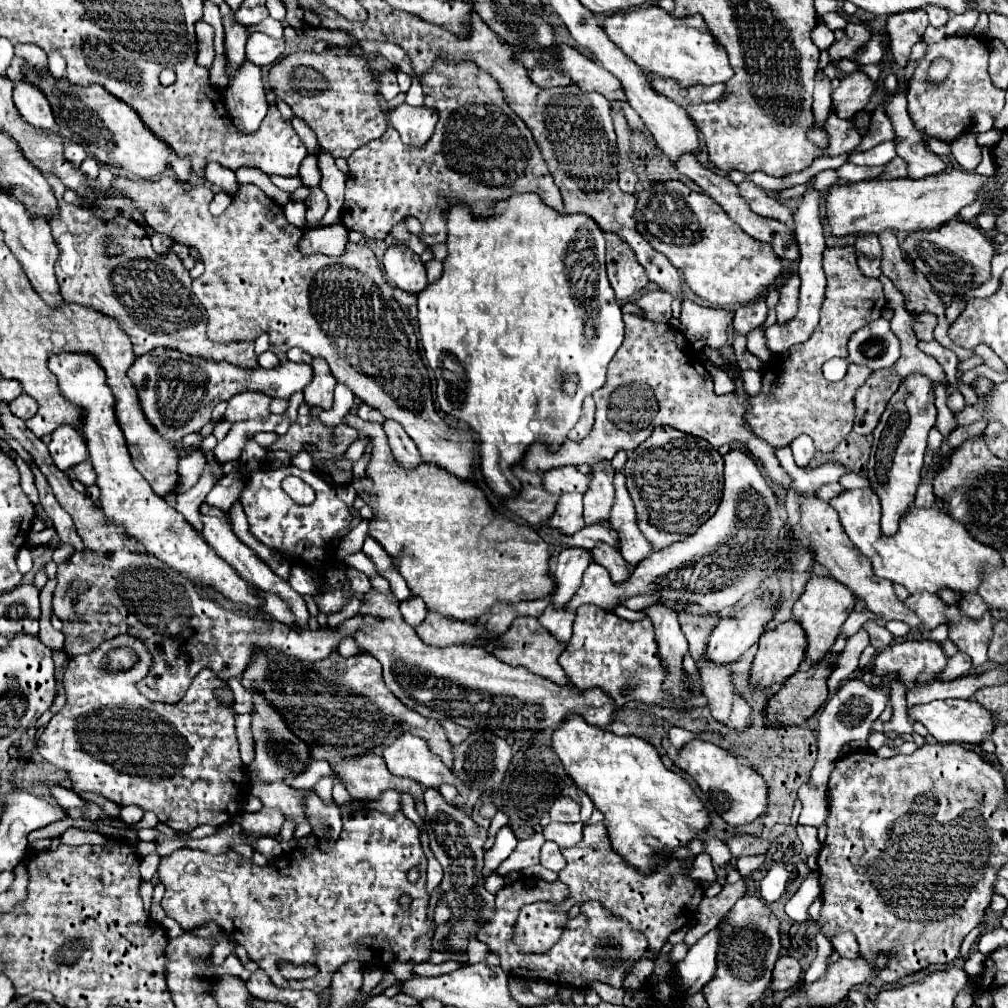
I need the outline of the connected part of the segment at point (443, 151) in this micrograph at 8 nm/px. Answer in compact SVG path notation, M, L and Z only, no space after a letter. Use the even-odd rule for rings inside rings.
M436 60L434 66L422 74L420 82L424 88L426 106L436 108L440 114L436 132L422 148L410 148L402 144L397 130L386 130L384 136L358 148L358 152L348 158L350 176L346 182L346 200L342 206L342 224L348 230L362 232L364 236L374 240L384 240L398 222L406 222L412 216L422 224L420 240L426 246L432 246L438 242L446 242L446 236L440 234L440 222L446 220L444 214L456 202L470 206L472 216L488 218L496 214L496 202L522 192L534 192L544 200L546 206L550 206L558 214L566 214L558 186L540 188L542 180L552 178L550 170L542 160L532 132L526 128L526 124L522 124L518 116L514 116L510 106L504 102L498 82L488 72L482 72L474 62L464 62L464 68L460 70L460 64L446 64L442 60ZM464 106L480 106L484 110L458 110Z

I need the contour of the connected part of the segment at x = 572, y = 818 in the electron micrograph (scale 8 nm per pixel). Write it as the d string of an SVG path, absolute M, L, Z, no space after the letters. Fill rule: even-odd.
M560 796L550 808L550 820L554 820L554 822L580 822L580 806L572 798Z

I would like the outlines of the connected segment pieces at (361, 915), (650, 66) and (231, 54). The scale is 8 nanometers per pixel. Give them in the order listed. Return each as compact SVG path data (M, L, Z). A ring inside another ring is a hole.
M356 810L344 822L342 834L332 848L322 852L316 846L298 846L270 860L262 868L256 866L250 858L242 858L242 862L236 862L230 860L226 854L212 856L202 850L182 848L160 860L158 874L162 878L160 882L166 886L166 894L160 904L168 918L176 920L184 932L192 932L208 922L214 922L228 938L238 940L238 944L246 948L248 958L254 960L278 988L308 988L314 992L322 992L330 986L334 972L346 962L358 960L368 968L386 970L394 962L428 962L432 954L432 938L436 926L428 920L430 894L426 890L426 854L422 850L416 824L408 820L402 812L380 814L376 810ZM410 868L420 870L416 882L408 880ZM402 894L408 894L412 898L408 908L400 906ZM280 960L288 960L294 964L314 964L318 972L324 972L326 976L318 974L310 980L288 982L280 976Z
M644 6L630 12L618 12L604 20L606 34L610 40L642 70L648 70L664 80L676 80L682 88L696 84L716 84L732 78L732 68L728 64L726 52L714 42L702 16L674 18L658 6Z
M234 14L230 16L224 16L222 18L224 22L224 30L226 30L226 60L228 60L228 72L232 76L232 72L236 72L242 62L246 60L246 54L244 54L244 48L246 48L246 42L248 42L248 30L244 24L236 22Z

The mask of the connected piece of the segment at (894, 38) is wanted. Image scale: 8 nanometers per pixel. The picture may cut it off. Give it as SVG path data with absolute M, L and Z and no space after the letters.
M924 10L914 12L902 12L898 16L890 16L886 30L890 36L890 50L894 56L894 62L900 68L906 68L910 50L916 42L922 40L926 28L928 28L928 14Z

